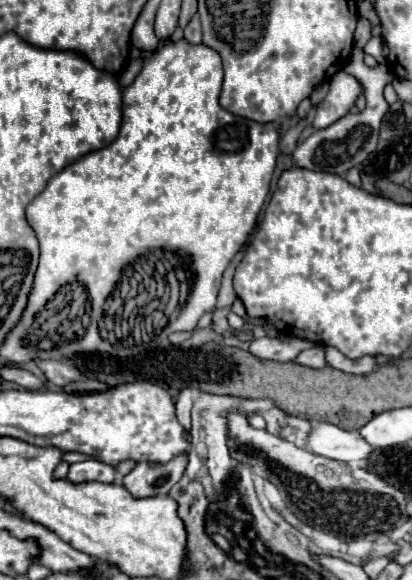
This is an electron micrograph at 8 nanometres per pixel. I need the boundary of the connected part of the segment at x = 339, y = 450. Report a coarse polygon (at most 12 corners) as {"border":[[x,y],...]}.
{"border":[[317,426],[307,448],[339,462],[365,462],[375,450],[357,432]]}

